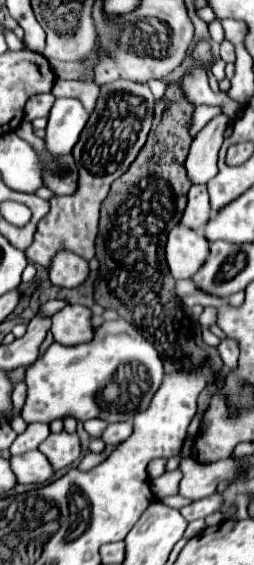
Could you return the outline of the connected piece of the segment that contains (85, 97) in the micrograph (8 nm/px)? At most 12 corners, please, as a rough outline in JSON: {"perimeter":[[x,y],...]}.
{"perimeter":[[58,79],[54,97],[80,99],[88,113],[98,99],[98,85]]}

